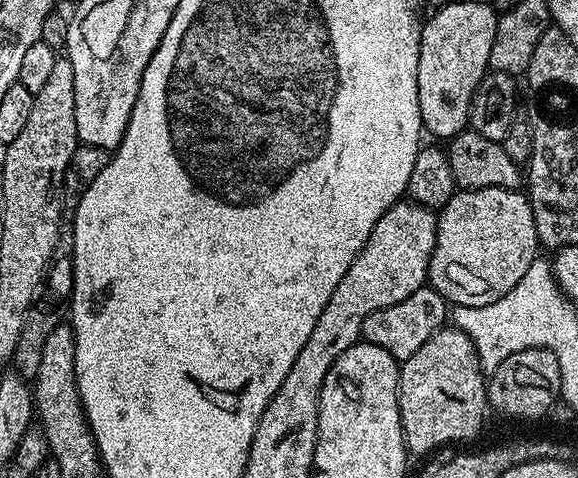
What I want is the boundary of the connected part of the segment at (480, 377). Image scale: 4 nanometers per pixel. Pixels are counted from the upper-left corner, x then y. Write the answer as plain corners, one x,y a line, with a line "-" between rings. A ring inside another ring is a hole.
452,324
442,326
434,332
431,340
427,340
427,344
423,344
423,348
419,348
419,352
415,352
415,356
400,363
399,369
399,416
405,448
410,455
425,454
436,446
447,445
448,442
461,442
480,428
481,421
485,418
485,410
487,411
487,378
479,364
473,339
468,338
463,331

